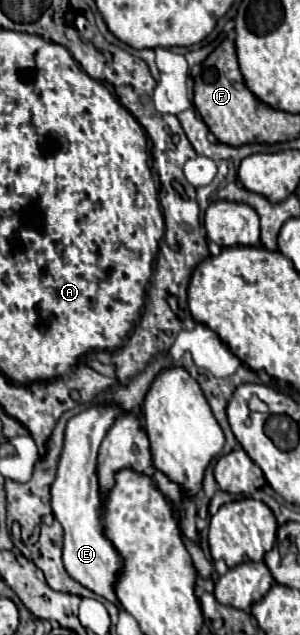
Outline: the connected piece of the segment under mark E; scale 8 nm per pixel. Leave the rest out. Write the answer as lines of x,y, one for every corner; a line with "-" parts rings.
108,405
104,409
90,407
74,415
66,425
64,447
58,461
58,473
52,483
52,511
64,529
64,567
66,571
80,581
84,587
92,589
96,595
118,605
114,595
114,581
120,573
122,559
114,545
104,537
102,517
100,517
100,485
96,481
96,461
98,449
122,413
118,405

